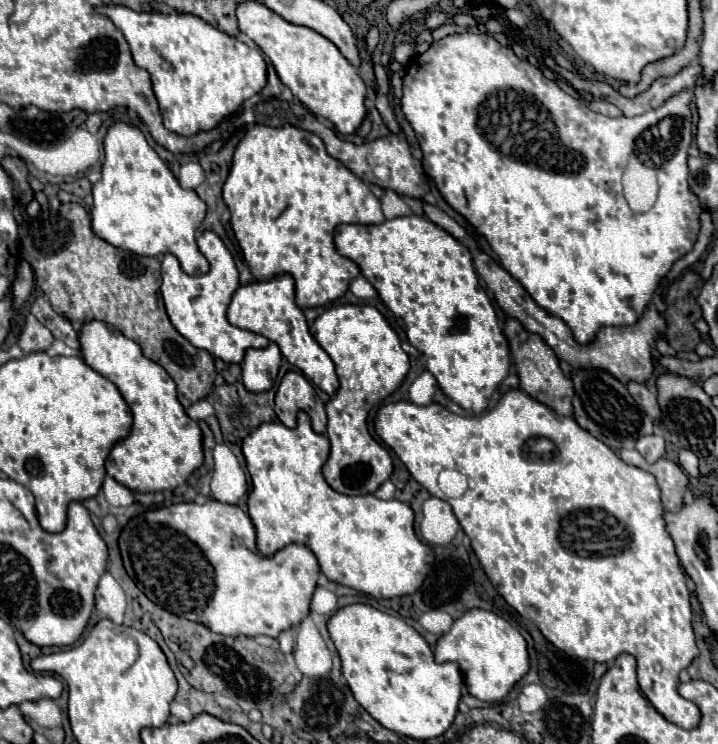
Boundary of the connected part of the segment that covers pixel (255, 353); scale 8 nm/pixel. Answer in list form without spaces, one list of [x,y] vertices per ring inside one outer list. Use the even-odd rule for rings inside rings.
[[[270,342],[266,348],[260,348],[260,350],[250,348],[242,364],[244,386],[252,392],[270,390],[276,382],[280,362],[282,362],[282,354],[274,342]]]

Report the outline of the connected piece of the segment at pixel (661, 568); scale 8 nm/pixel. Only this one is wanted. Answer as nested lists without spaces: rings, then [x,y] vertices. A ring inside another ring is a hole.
[[[510,390],[502,396],[502,400],[496,404],[494,410],[482,414],[482,416],[474,416],[474,418],[466,418],[466,416],[458,416],[454,412],[450,412],[448,408],[440,406],[440,404],[428,404],[428,406],[418,406],[412,402],[390,402],[386,406],[382,406],[376,414],[374,420],[374,428],[376,434],[384,440],[386,446],[390,446],[396,456],[404,462],[404,466],[410,470],[410,474],[416,478],[416,482],[420,482],[432,496],[446,500],[462,530],[466,532],[466,536],[472,542],[472,548],[486,572],[486,576],[490,578],[490,582],[494,584],[494,588],[498,590],[498,594],[514,608],[518,610],[518,614],[526,620],[530,620],[532,624],[536,624],[540,628],[540,632],[562,652],[566,652],[572,658],[582,658],[582,660],[592,660],[592,662],[610,662],[614,660],[618,654],[632,654],[638,662],[638,682],[642,692],[646,694],[646,698],[652,702],[652,706],[670,722],[674,722],[680,728],[696,728],[700,722],[700,710],[694,702],[684,700],[678,694],[678,674],[680,670],[688,668],[690,662],[698,656],[698,648],[694,642],[694,632],[692,632],[692,608],[690,608],[690,592],[686,586],[686,576],[684,570],[680,566],[680,560],[676,556],[674,550],[674,542],[670,538],[670,534],[666,532],[666,522],[664,522],[664,508],[662,508],[662,500],[660,500],[660,488],[656,484],[656,478],[636,466],[628,466],[626,462],[622,462],[606,444],[602,444],[600,440],[596,440],[592,434],[588,434],[588,430],[580,428],[578,422],[570,416],[560,416],[556,414],[552,408],[548,408],[546,404],[530,398],[528,394],[524,394],[522,390]],[[444,468],[456,468],[458,472],[462,472],[468,478],[468,492],[462,498],[446,498],[444,492],[440,492],[438,488],[438,474]]]

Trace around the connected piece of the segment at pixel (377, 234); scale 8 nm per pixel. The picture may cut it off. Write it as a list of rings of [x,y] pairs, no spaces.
[[[414,214],[392,218],[378,226],[340,224],[334,232],[334,242],[342,256],[360,266],[362,274],[378,290],[384,304],[404,322],[404,332],[410,344],[420,352],[428,372],[438,380],[442,392],[464,410],[474,414],[486,410],[494,390],[508,376],[510,350],[498,324],[496,310],[480,286],[468,248],[428,218]]]

